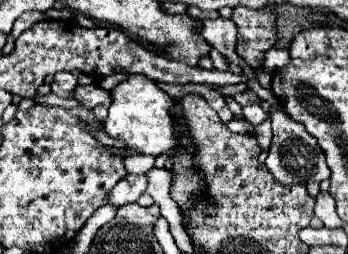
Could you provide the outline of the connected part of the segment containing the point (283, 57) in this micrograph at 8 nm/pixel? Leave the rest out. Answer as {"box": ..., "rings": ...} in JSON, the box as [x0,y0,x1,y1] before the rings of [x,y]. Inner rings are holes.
{"box":[263,47,289,73],"rings":[[[271,47],[269,51],[265,51],[265,61],[263,61],[263,69],[267,69],[269,73],[285,67],[289,61],[289,53],[287,49],[277,49],[277,47]]]}

